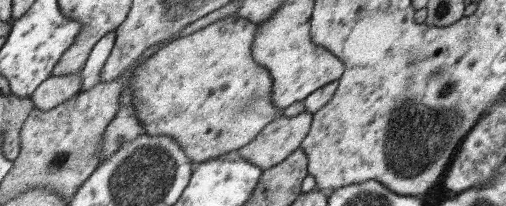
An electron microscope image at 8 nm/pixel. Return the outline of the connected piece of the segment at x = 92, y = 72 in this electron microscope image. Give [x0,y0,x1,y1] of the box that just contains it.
[80,31,115,92]

